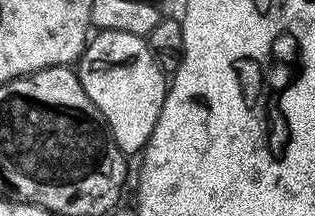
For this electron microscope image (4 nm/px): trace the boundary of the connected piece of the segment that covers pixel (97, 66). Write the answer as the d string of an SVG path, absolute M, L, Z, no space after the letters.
M99 30L87 42L82 58L76 64L84 93L92 97L96 109L100 109L106 119L114 140L130 157L137 156L145 148L164 109L168 75L162 72L158 63L161 63L159 56L150 50L145 38L132 33Z

